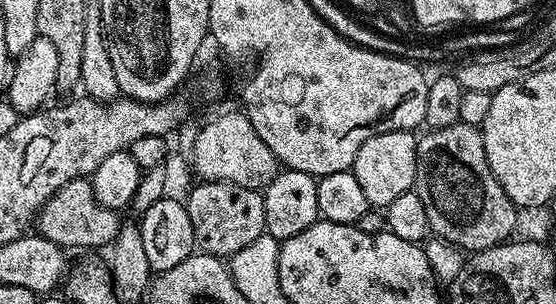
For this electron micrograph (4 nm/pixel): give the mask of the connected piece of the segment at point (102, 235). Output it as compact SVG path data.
M88 178L73 179L63 185L49 198L38 212L38 232L45 239L55 241L66 249L93 249L95 247L110 246L118 233L121 217L118 212L99 205L95 200L93 184Z

